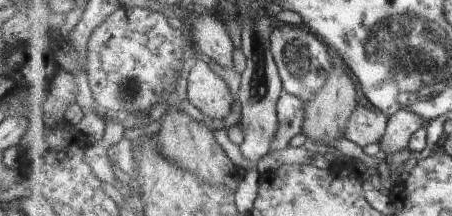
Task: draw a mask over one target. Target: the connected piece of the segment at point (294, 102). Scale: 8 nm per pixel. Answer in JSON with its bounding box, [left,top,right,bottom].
[271,92,305,150]

